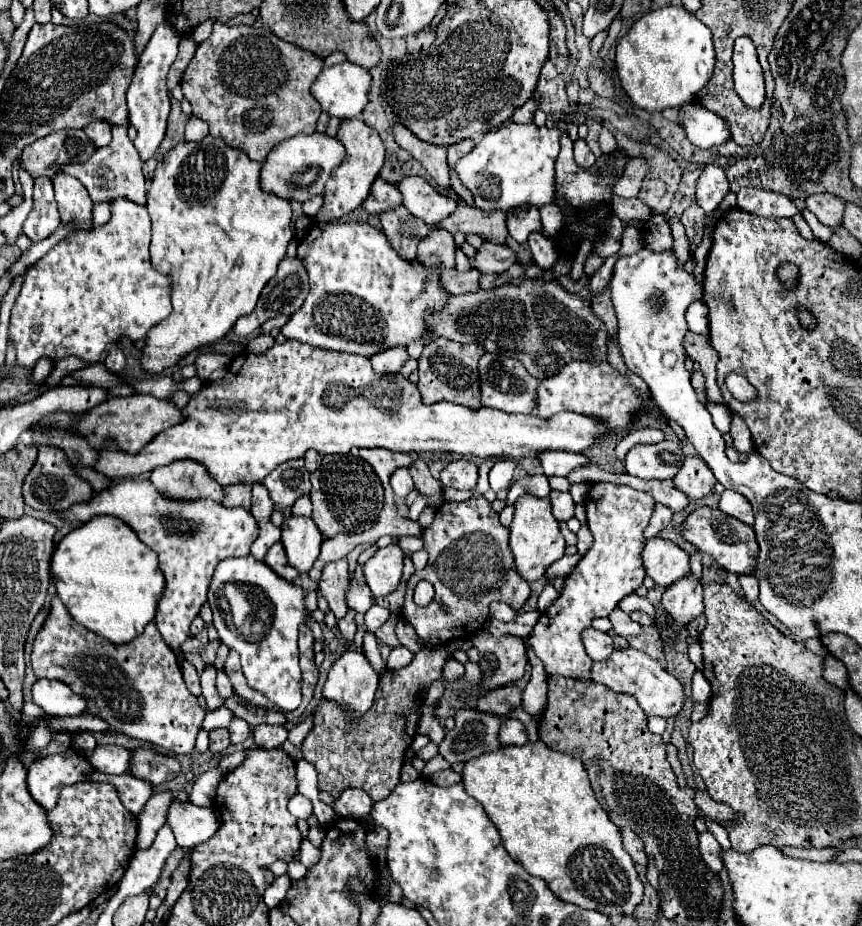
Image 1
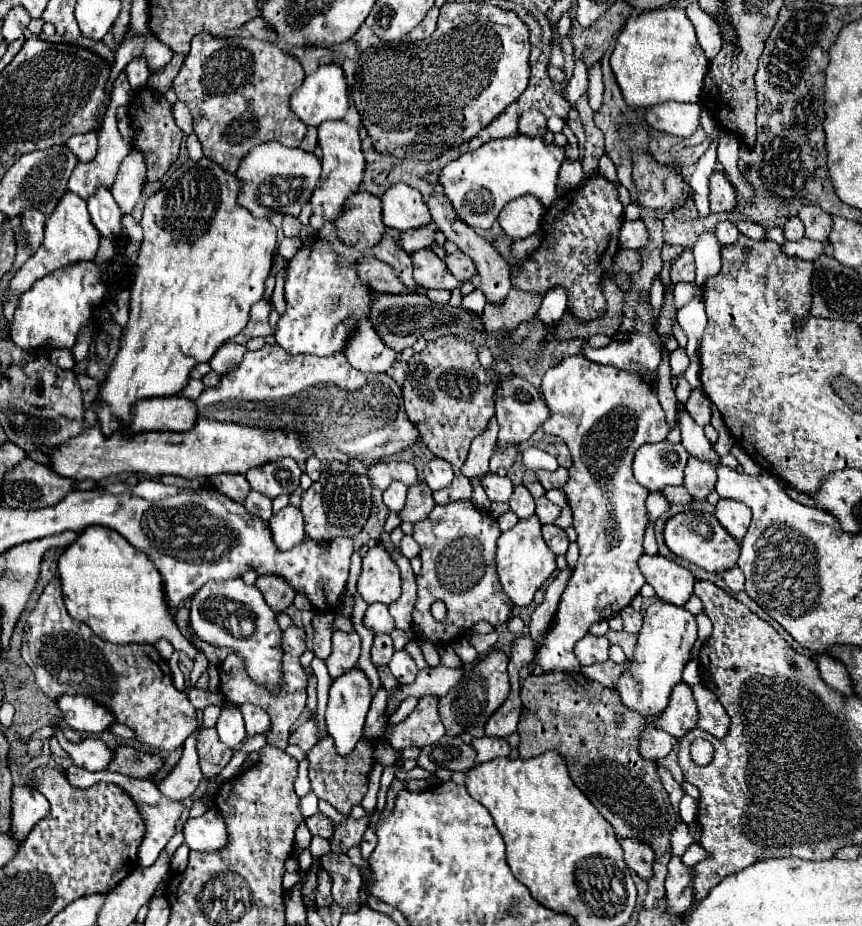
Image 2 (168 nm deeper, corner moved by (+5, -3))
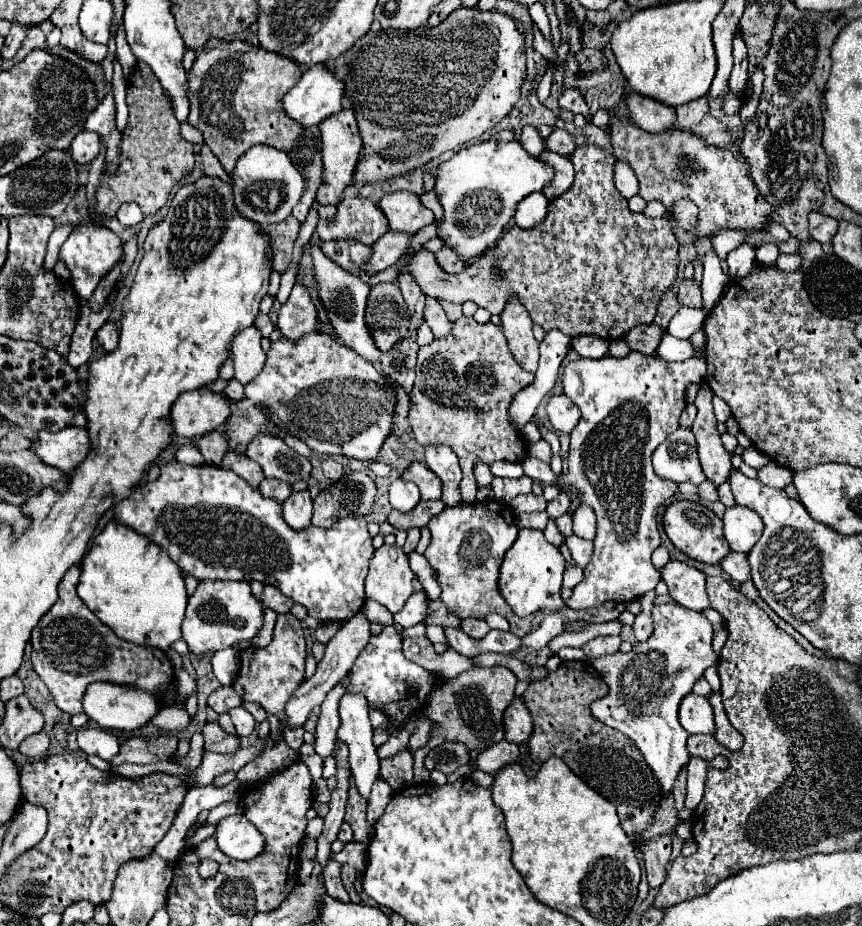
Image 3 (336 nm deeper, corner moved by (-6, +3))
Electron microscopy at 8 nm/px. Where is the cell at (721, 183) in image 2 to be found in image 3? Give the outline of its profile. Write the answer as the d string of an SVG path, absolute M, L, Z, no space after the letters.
M611 118L611 140L615 148L617 160L627 162L633 172L637 174L639 180L639 196L645 202L651 200L661 200L665 204L665 216L669 216L669 208L681 198L693 200L699 208L699 218L697 218L697 228L693 232L677 232L679 242L695 242L697 236L715 236L719 230L725 228L741 228L741 230L759 230L765 226L767 216L773 214L773 208L759 198L759 190L753 184L753 180L747 176L747 168L743 166L743 160L737 158L739 150L725 150L725 148L715 148L707 146L699 136L683 130L667 130L663 134L649 134L641 128L637 128L631 122L621 122Z

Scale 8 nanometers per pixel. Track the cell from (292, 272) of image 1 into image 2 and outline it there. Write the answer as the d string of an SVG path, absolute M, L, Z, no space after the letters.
M260 300L260 302L256 302L256 304L252 306L252 310L250 310L250 318L252 318L252 320L268 320L268 314L270 314L272 308L274 308L272 302Z

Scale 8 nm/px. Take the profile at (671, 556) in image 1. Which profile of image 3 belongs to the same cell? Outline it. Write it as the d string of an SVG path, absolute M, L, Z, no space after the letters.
M671 560L661 568L661 578L669 586L669 596L689 608L703 612L709 608L707 592L705 592L705 574L687 562Z

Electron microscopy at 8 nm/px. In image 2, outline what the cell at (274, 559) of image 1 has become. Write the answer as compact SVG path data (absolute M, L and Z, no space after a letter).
M262 576L256 580L256 588L262 592L264 602L274 612L284 612L294 600L294 590L290 590L290 586L286 586L286 582L282 578Z

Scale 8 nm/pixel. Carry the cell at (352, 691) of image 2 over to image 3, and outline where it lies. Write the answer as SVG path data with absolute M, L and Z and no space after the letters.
M345 694L341 698L339 704L339 716L341 716L341 726L337 730L337 744L347 744L349 748L349 766L355 778L355 784L361 792L363 798L369 798L371 794L371 784L377 778L379 772L379 756L375 752L373 746L373 728L371 728L371 720L369 720L369 704L365 700L365 696L361 694Z

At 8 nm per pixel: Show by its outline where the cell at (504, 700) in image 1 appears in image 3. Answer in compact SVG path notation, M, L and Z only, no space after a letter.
M523 696L515 698L509 708L503 714L503 726L505 726L505 740L507 742L527 742L531 732L533 732L533 724L531 724L531 716L529 710L525 708L525 700Z

